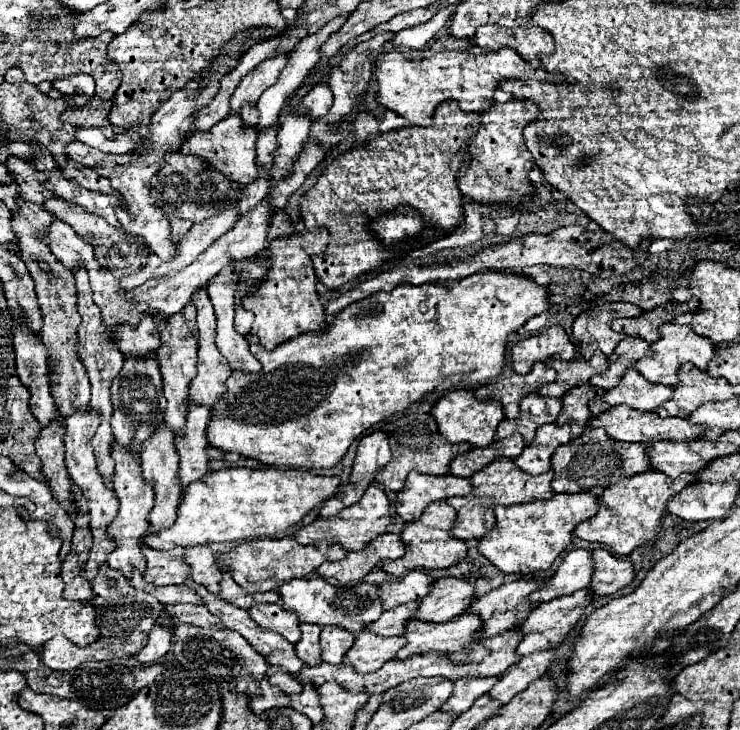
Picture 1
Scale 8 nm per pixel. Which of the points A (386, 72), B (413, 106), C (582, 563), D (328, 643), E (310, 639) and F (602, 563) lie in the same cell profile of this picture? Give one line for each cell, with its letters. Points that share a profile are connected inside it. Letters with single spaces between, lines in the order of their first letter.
A B
C
D
E
F

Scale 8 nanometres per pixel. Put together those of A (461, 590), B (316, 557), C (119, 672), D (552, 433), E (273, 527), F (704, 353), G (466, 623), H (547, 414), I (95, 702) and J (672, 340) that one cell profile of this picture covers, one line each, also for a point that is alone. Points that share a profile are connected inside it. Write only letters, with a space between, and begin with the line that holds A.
A
B
C I
D
E
F J
G
H

